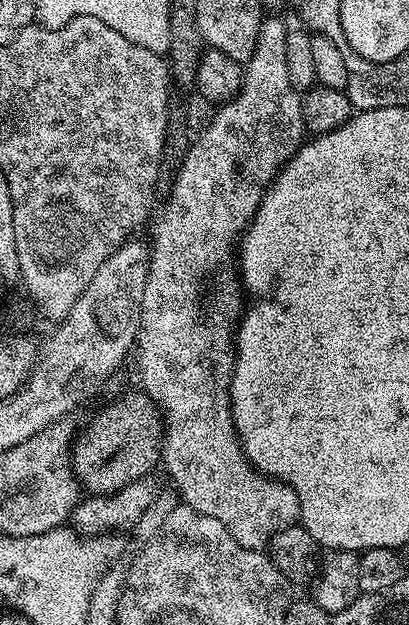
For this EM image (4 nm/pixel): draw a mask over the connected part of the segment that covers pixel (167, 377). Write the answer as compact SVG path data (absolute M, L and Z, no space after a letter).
M268 16L259 29L257 43L253 55L243 65L243 82L239 88L237 96L229 101L224 101L215 110L213 123L205 127L203 133L198 134L195 142L187 149L187 154L183 157L183 162L179 165L179 174L175 177L175 182L171 185L171 198L167 201L167 210L163 213L163 218L159 221L159 226L155 229L155 242L150 242L149 256L151 262L147 268L147 282L145 283L145 295L143 296L143 306L139 315L139 336L137 338L137 353L139 349L139 381L142 392L146 393L147 398L153 404L159 406L159 412L163 419L163 447L161 450L162 468L167 468L167 473L171 476L170 484L179 495L180 502L187 505L193 511L201 511L201 515L210 515L211 518L225 523L225 531L241 543L241 547L246 549L266 550L271 544L271 536L277 531L288 529L290 525L299 521L299 500L293 491L293 487L274 477L266 476L259 472L247 456L243 454L243 449L239 445L239 436L235 434L235 424L231 418L231 373L235 369L235 351L233 348L233 325L227 322L227 317L231 317L235 312L238 314L241 309L241 301L235 298L235 289L229 282L223 281L215 290L211 297L207 297L207 289L203 284L214 275L218 269L223 269L227 264L232 264L233 254L251 220L255 218L255 213L259 209L261 199L270 189L275 176L280 173L287 160L293 156L299 146L304 144L305 130L303 127L303 116L301 115L301 103L303 98L300 90L294 89L289 83L289 67L285 63L285 39L289 32L289 25L286 25L279 17Z

